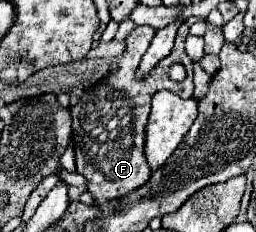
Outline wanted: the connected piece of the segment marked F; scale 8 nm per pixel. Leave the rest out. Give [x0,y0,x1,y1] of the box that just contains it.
[71,22,193,204]

